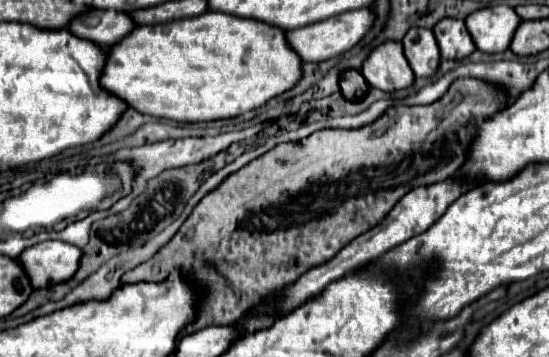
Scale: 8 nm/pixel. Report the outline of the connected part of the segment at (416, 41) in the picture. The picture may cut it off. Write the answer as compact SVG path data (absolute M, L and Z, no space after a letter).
M411 28L405 34L403 48L415 76L431 78L437 72L441 64L441 54L439 54L439 46L433 30Z

